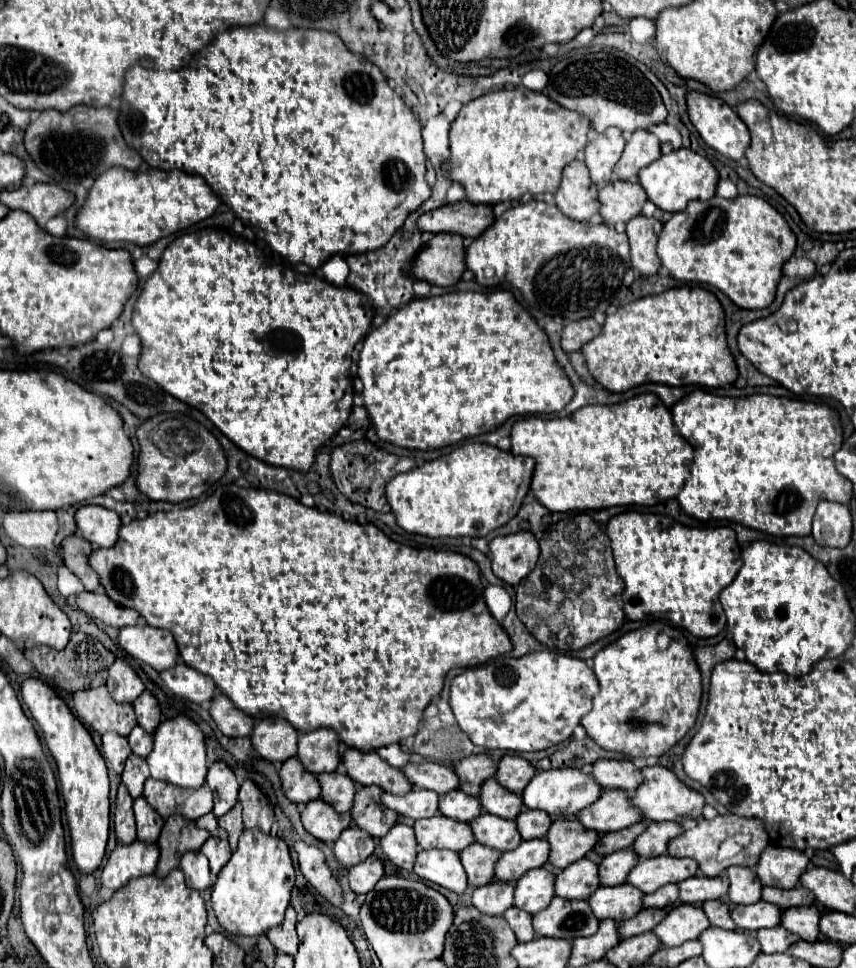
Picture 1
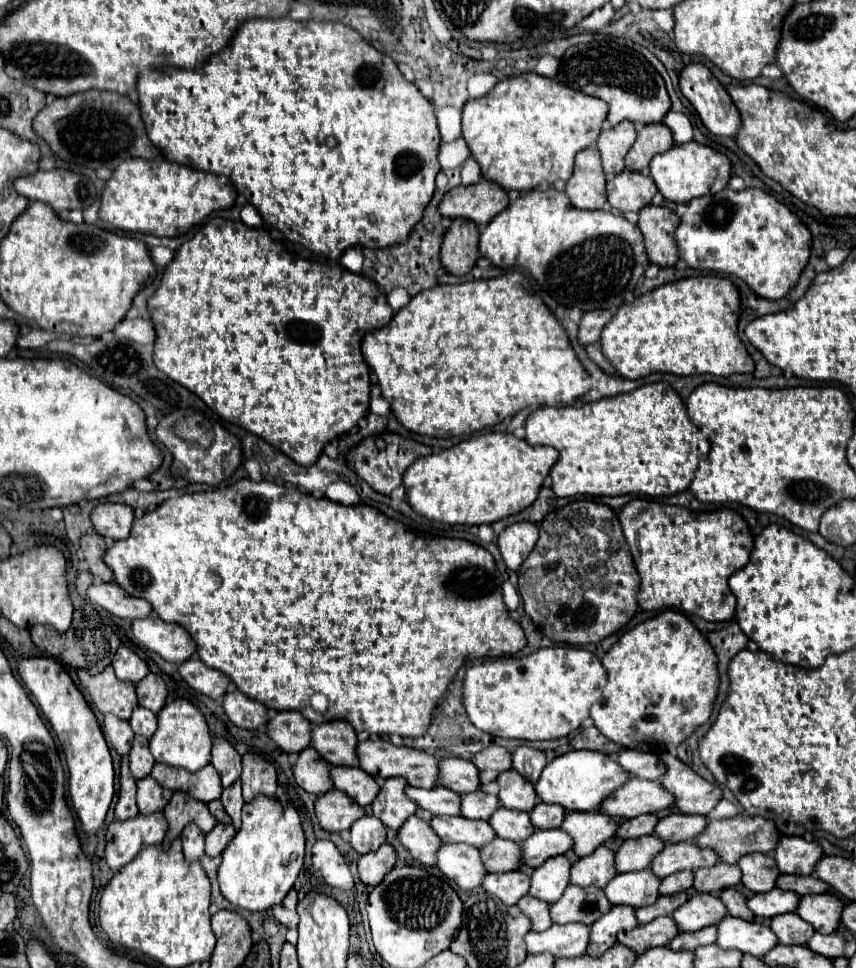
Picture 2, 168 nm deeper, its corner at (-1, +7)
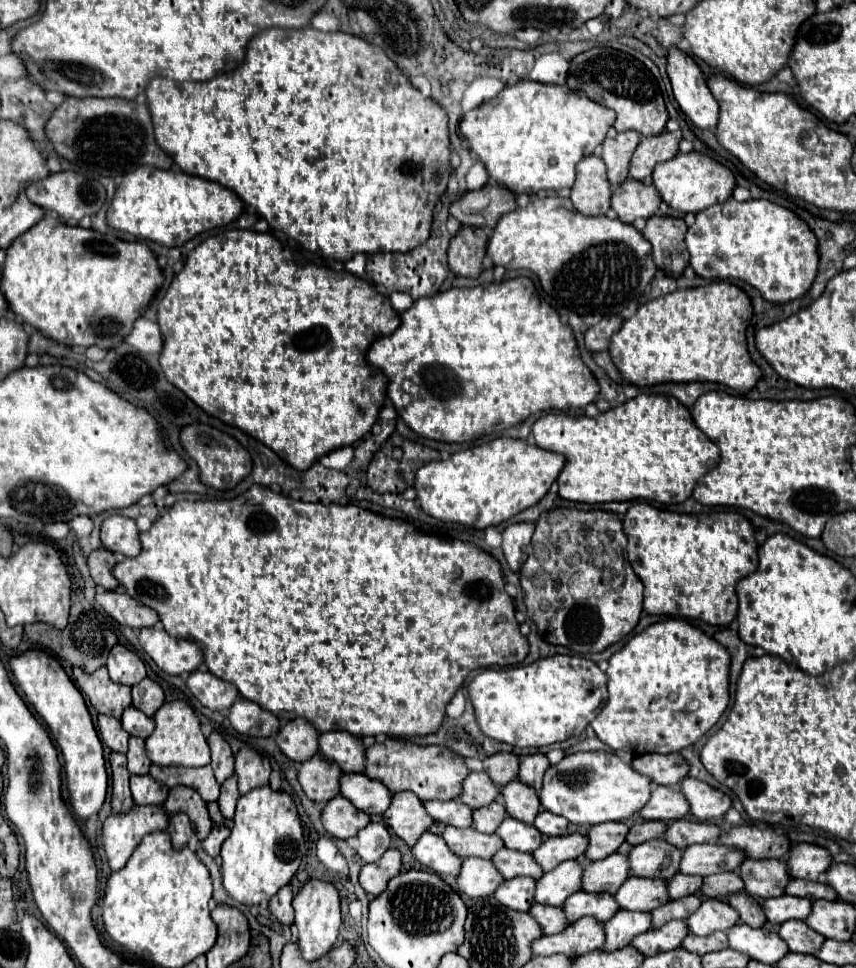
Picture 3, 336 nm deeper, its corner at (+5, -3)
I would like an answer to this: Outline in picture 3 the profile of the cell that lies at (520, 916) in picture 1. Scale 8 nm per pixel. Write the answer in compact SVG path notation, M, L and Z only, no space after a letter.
M532 903L530 911L528 911L536 921L538 925L542 927L542 935L554 935L554 933L560 933L568 923L566 923L566 917L562 913L562 909L556 909L556 907L548 907L548 905L540 905L540 903Z

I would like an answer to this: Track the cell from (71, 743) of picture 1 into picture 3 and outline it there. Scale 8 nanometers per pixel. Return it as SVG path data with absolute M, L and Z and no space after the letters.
M26 651L18 657L12 657L10 669L14 673L18 687L26 695L28 703L36 709L42 721L50 727L50 733L64 757L66 783L68 783L72 811L76 819L86 821L88 817L96 815L104 805L106 791L108 791L108 773L106 773L106 763L102 755L102 743L92 725L84 697L74 687L70 677L62 669L62 665L44 651Z

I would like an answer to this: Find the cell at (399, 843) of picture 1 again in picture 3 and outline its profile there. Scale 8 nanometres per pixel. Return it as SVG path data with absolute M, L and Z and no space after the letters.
M428 831L416 841L416 845L412 847L412 855L416 857L416 861L426 865L440 877L456 877L462 863L462 859L446 847L440 835L432 835Z

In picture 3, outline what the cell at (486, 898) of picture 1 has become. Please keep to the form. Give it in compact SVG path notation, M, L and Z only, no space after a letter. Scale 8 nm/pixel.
M516 877L504 881L494 891L494 899L498 899L502 905L514 911L528 911L528 907L534 903L534 883L536 881L528 877Z

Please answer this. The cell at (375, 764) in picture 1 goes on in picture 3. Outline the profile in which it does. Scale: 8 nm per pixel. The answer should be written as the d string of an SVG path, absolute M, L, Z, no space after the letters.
M386 739L386 743L376 743L366 749L366 775L370 779L382 781L392 793L412 791L422 801L456 799L462 789L462 779L468 775L464 759L456 759L446 747L420 747L414 743L402 743L398 739Z

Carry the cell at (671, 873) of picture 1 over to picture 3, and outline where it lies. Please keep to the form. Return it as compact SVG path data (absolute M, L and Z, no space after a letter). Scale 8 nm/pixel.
M718 843L690 845L682 853L678 871L684 875L706 877L706 875L728 871L728 869L732 871L732 869L740 867L742 861L744 861L744 855L734 847L726 847L726 845L718 845Z

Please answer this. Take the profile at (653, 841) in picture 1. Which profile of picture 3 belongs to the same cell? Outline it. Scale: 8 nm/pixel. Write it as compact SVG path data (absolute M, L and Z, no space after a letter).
M680 819L668 825L664 839L678 849L686 849L690 845L715 843L720 834L720 829L714 823L698 823L692 819Z

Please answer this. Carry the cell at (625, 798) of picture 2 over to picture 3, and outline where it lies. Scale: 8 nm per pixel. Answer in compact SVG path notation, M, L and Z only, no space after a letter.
M654 787L648 803L638 811L642 819L654 819L654 821L676 821L682 819L688 813L688 801L684 801L684 795L678 793L678 789L668 787Z

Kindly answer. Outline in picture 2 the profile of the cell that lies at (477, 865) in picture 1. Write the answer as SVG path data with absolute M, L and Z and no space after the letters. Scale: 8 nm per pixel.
M496 837L490 845L482 849L484 855L484 865L492 873L502 873L502 871L516 871L518 867L522 869L522 849L518 843L506 841Z

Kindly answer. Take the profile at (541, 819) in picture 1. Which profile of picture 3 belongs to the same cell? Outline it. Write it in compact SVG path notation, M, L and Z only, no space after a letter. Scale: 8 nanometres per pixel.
M540 811L540 813L536 815L536 819L534 819L534 827L536 827L542 835L546 835L546 837L550 837L550 835L560 835L562 829L566 829L566 825L568 825L568 819L558 817L558 815L550 813L550 811Z

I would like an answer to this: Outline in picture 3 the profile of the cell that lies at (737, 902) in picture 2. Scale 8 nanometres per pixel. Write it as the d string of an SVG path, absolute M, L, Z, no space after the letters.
M734 893L734 895L730 895L728 903L730 903L732 909L738 911L742 923L750 925L752 929L758 929L758 927L764 925L764 921L766 921L764 911L762 911L760 903L754 897L744 895L744 893Z

